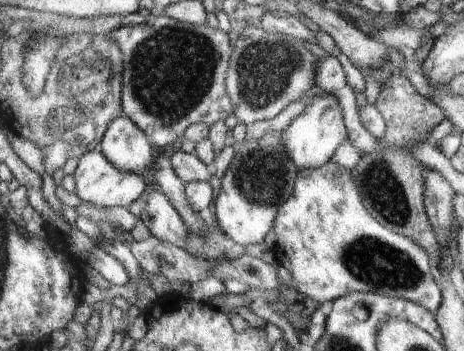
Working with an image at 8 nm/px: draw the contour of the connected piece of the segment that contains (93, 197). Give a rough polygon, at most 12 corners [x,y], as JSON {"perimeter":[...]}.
{"perimeter":[[99,149],[79,161],[74,194],[127,208],[154,186],[117,168]]}

